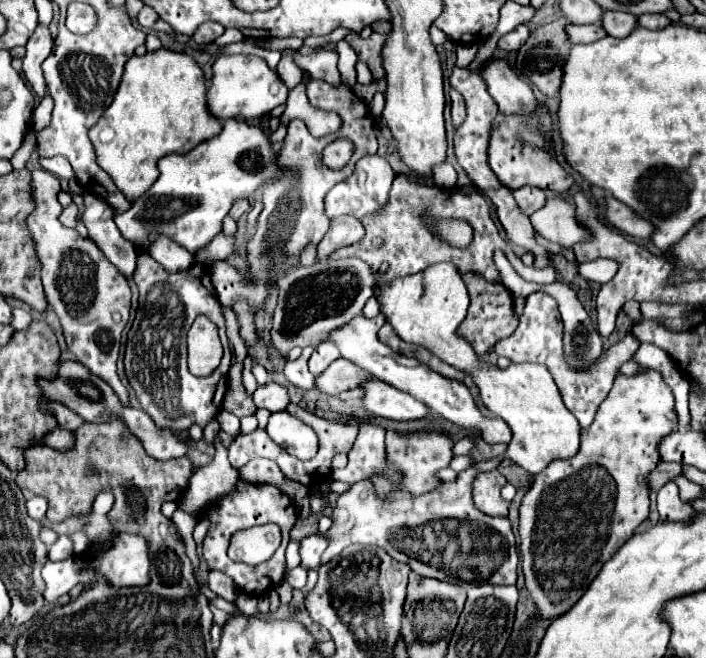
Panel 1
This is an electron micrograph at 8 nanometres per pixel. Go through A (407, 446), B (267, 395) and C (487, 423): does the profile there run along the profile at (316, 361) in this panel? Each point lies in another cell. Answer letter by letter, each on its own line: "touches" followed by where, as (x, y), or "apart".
A: apart
B: apart
C: touches (337, 346)

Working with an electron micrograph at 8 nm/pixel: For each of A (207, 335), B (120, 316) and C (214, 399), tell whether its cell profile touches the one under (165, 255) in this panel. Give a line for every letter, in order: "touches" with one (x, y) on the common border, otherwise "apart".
A: apart
B: apart
C: touches (165, 268)

